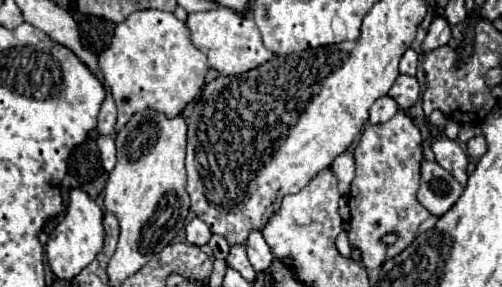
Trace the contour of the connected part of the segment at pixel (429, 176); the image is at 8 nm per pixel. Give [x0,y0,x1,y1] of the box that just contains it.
[419,160,463,216]

